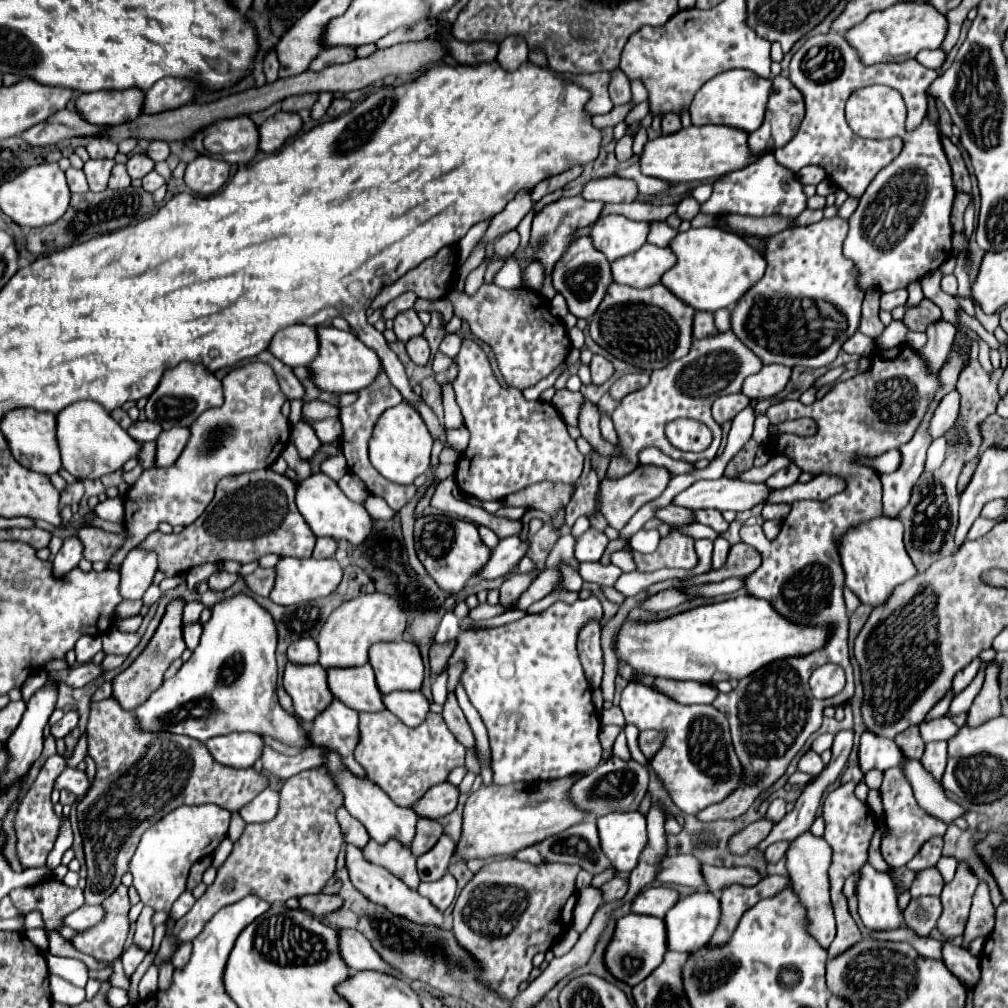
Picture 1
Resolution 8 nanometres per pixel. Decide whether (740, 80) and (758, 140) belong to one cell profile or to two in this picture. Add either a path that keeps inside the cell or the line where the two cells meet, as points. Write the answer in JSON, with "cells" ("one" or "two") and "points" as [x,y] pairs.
{"cells":"two","points":[[749,134],[759,129],[759,127],[763,124],[767,108],[767,101],[771,92],[771,78]]}

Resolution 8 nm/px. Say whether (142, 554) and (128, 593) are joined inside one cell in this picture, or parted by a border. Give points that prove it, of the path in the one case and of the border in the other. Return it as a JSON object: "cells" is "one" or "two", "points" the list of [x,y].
{"cells":"one","points":[[130,573]]}

